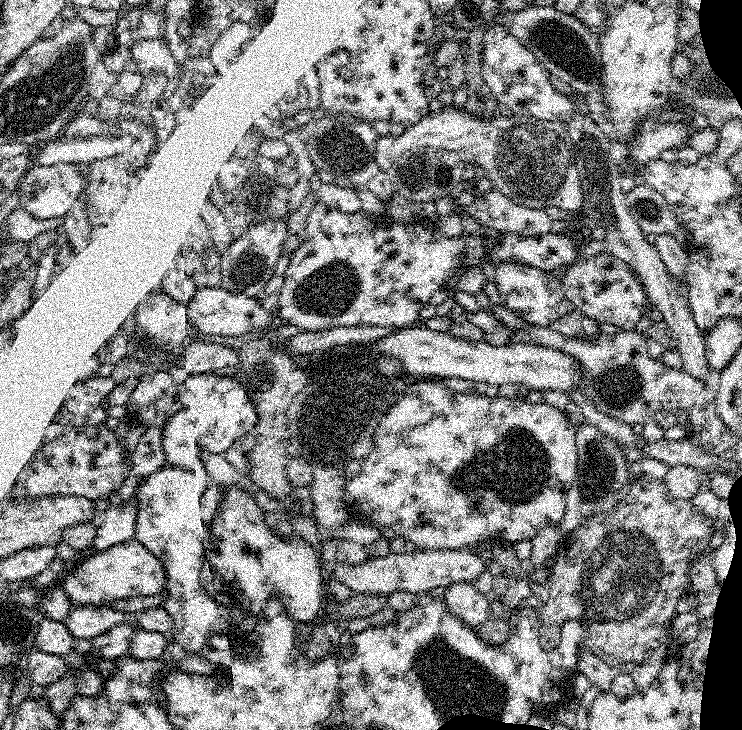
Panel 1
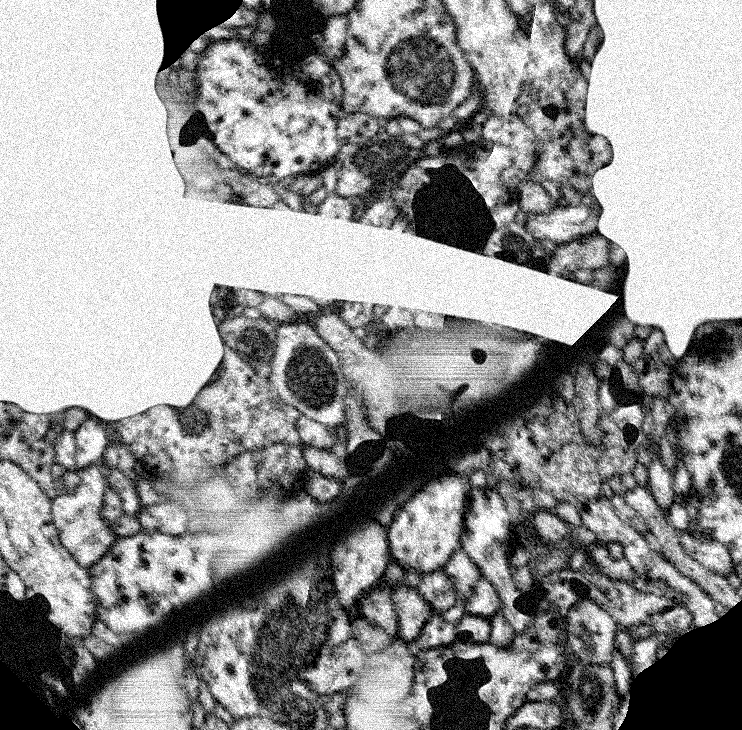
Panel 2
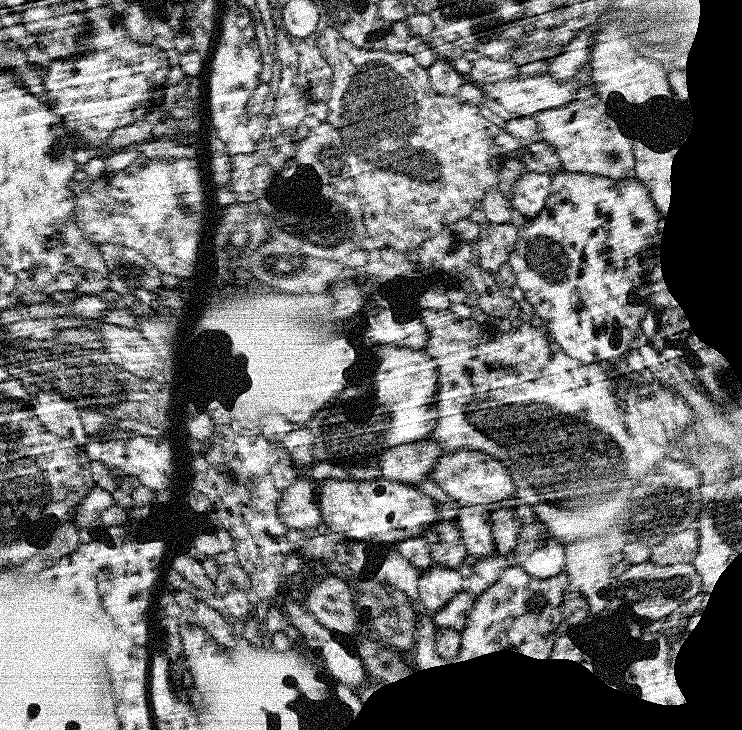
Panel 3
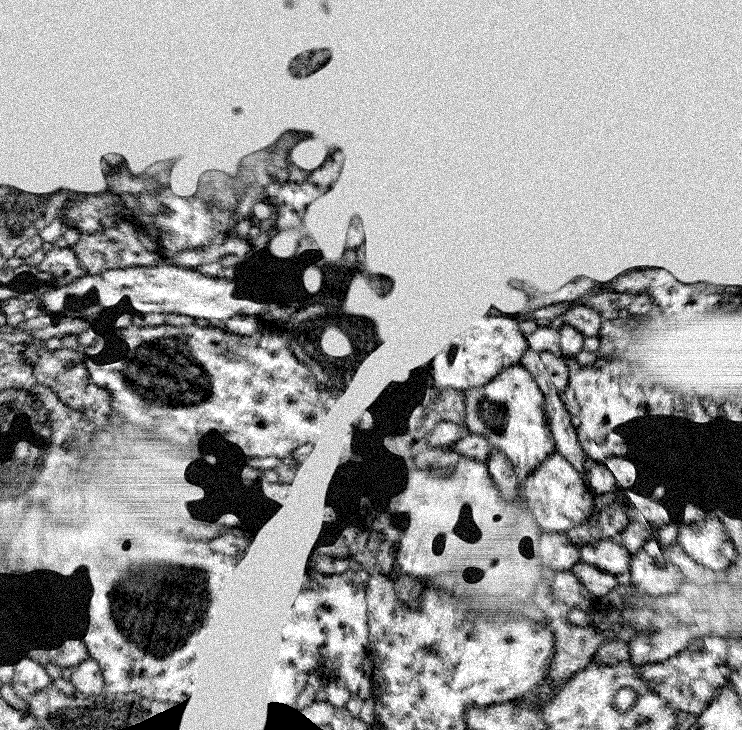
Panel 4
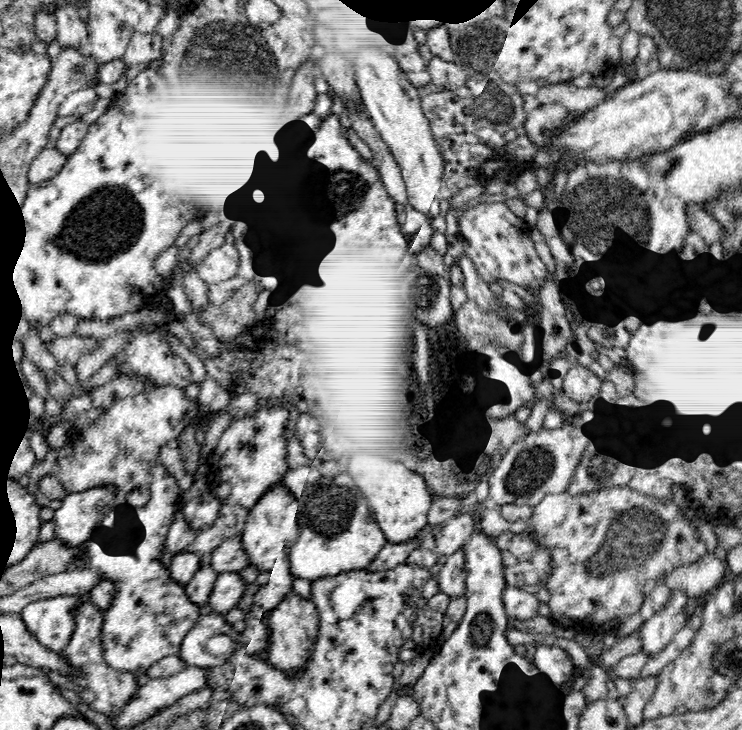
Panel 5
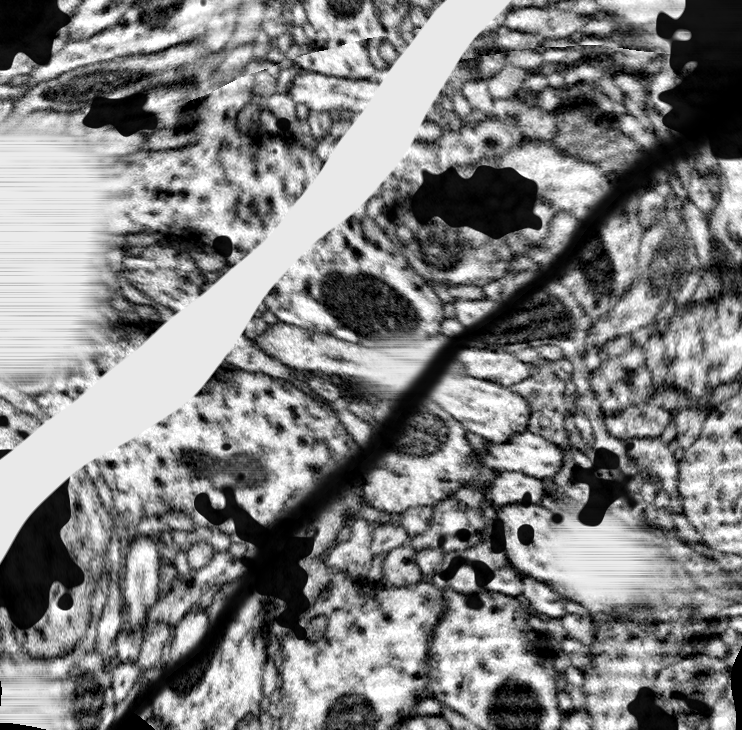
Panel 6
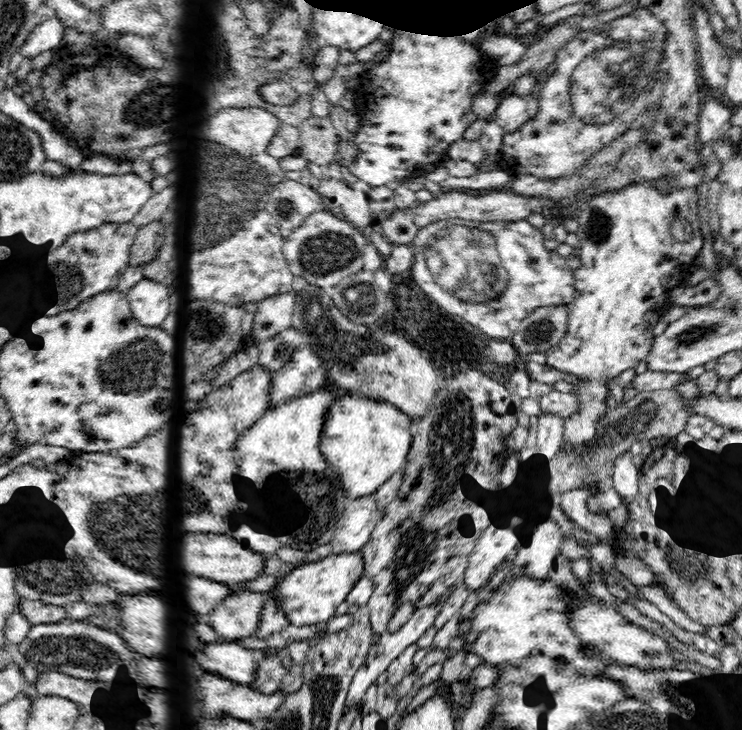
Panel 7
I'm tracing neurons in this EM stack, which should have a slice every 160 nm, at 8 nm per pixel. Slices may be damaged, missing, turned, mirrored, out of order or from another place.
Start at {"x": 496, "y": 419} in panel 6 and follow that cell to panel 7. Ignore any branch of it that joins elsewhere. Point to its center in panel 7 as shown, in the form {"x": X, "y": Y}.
{"x": 373, "y": 444}

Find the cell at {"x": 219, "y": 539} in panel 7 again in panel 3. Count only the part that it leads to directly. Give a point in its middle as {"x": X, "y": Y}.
{"x": 478, "y": 481}

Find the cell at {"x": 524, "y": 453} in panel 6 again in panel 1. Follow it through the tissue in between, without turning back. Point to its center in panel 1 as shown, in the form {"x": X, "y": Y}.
{"x": 174, "y": 510}

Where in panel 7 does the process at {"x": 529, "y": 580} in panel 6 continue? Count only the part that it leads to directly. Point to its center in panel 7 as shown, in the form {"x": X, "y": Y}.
{"x": 199, "y": 592}

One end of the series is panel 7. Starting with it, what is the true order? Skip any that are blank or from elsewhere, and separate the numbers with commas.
7, 3, 2, 5, 4, 1, 6

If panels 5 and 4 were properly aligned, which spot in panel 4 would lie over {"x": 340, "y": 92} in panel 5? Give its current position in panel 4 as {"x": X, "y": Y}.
{"x": 50, "y": 336}

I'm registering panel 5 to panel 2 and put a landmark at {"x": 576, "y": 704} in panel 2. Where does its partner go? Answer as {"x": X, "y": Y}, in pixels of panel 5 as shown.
{"x": 65, "y": 556}

